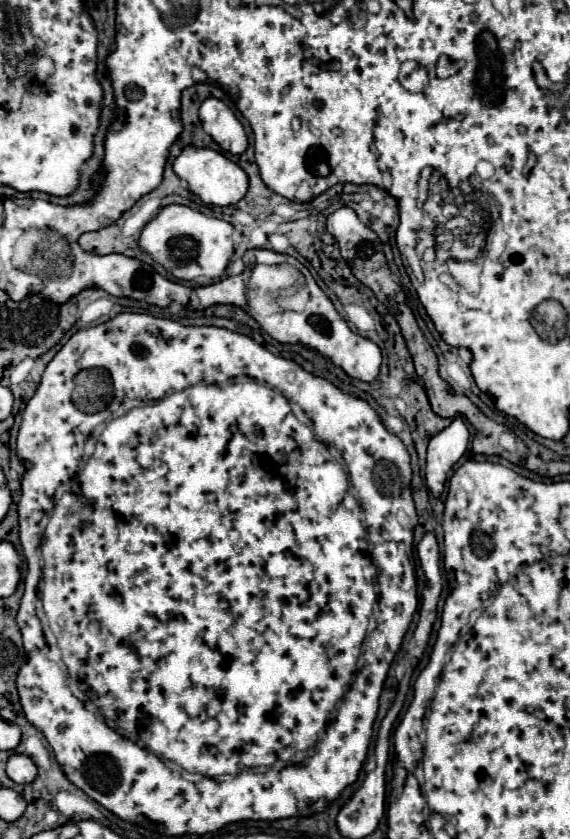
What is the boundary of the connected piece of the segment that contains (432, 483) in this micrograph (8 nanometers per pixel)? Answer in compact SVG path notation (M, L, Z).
M456 418L450 426L440 430L432 440L428 442L428 464L426 464L426 486L432 496L442 496L444 484L452 474L454 464L460 460L460 456L468 448L470 432L466 424Z

